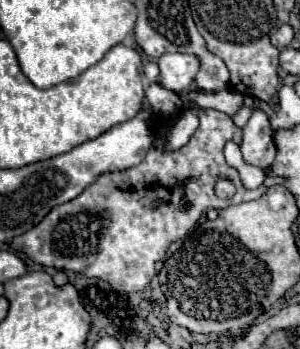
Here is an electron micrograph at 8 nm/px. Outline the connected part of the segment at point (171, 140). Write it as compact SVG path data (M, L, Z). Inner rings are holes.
M192 106L182 108L182 112L178 114L176 122L170 128L166 148L168 150L180 150L190 140L190 136L194 134L196 128L198 128L198 110L192 110Z

